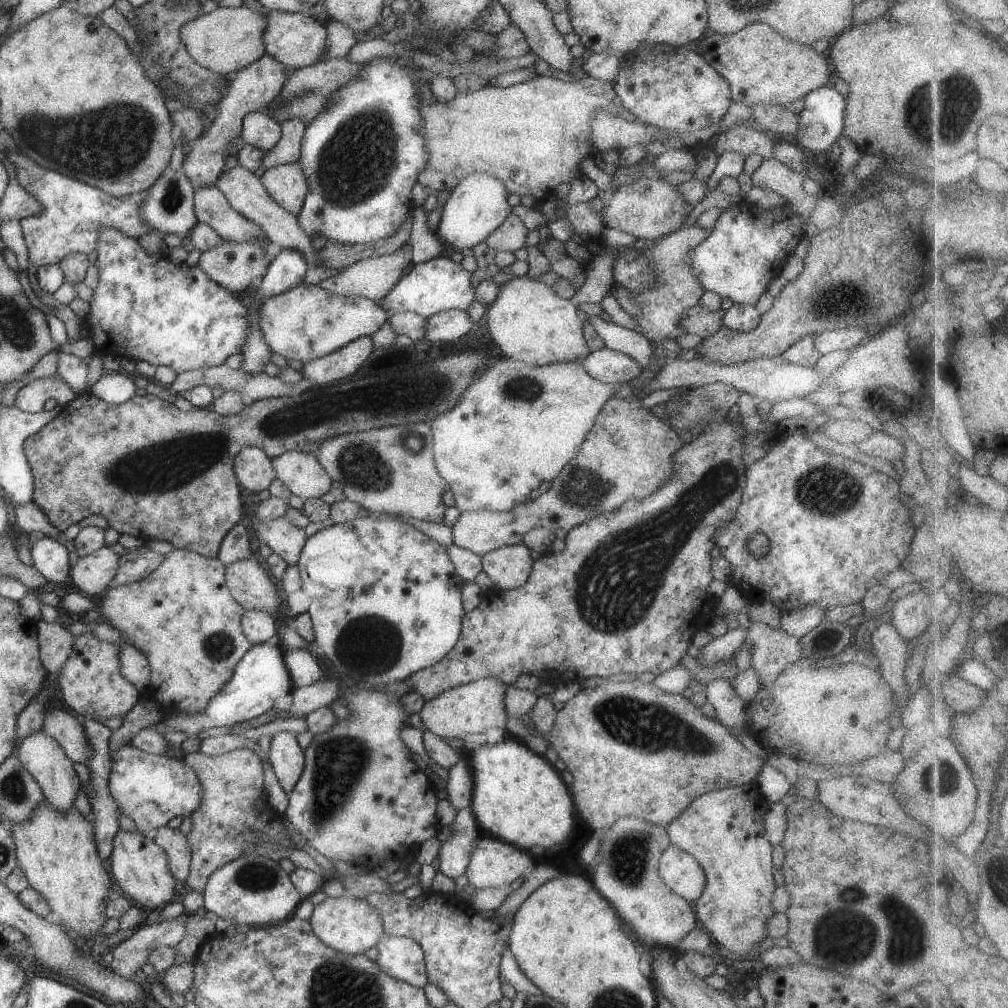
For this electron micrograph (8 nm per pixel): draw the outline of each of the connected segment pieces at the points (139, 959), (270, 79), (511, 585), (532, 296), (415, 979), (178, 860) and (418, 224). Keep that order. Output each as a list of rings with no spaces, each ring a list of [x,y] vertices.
[[[187,914],[145,926],[113,948],[109,970],[123,978],[133,979],[135,972],[148,963],[151,950],[175,947],[185,936]]]
[[[265,52],[261,58],[241,68],[231,82],[227,83],[227,92],[216,105],[216,116],[211,120],[208,130],[191,142],[191,150],[183,160],[183,172],[187,174],[193,188],[209,186],[222,174],[227,157],[227,146],[233,146],[235,142],[240,142],[239,146],[243,144],[240,139],[240,125],[245,114],[264,109],[271,103],[287,80],[289,75],[287,70],[287,66],[269,57]]]
[[[522,543],[491,550],[480,557],[482,572],[499,591],[513,591],[527,581],[531,569],[529,550]]]
[[[525,275],[499,286],[495,301],[486,308],[482,321],[485,331],[504,357],[532,366],[584,361],[589,348],[583,339],[584,317],[569,299],[561,299],[545,284]]]
[[[384,935],[376,947],[375,964],[383,974],[417,989],[428,984],[423,952],[413,940]]]
[[[160,827],[152,842],[165,852],[172,878],[185,881],[188,878],[191,853],[185,834],[178,829]]]
[[[422,206],[413,207],[413,224],[411,224],[411,234],[409,244],[412,249],[412,263],[423,263],[431,258],[445,254],[446,246],[424,225],[424,212]]]

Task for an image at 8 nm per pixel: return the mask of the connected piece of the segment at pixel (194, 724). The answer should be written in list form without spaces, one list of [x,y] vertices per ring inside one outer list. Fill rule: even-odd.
[[[276,641],[253,644],[234,667],[233,675],[221,690],[207,702],[201,712],[193,714],[175,710],[167,712],[163,720],[163,736],[171,746],[180,747],[188,738],[195,738],[202,730],[212,727],[223,727],[251,720],[267,712],[275,704],[275,700],[288,694],[292,683],[283,664],[282,649]]]

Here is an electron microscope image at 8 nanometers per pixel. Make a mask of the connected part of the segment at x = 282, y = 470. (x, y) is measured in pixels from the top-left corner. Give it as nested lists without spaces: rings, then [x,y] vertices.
[[[289,450],[270,462],[276,479],[303,501],[320,499],[330,488],[329,476],[311,453]]]

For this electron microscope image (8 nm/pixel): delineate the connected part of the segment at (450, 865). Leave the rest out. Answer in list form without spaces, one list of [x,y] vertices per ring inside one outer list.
[[[470,806],[459,808],[449,827],[453,828],[453,832],[449,834],[449,838],[441,837],[440,848],[437,852],[438,872],[453,880],[465,873],[469,854],[473,850],[473,840],[481,832],[476,825]]]

